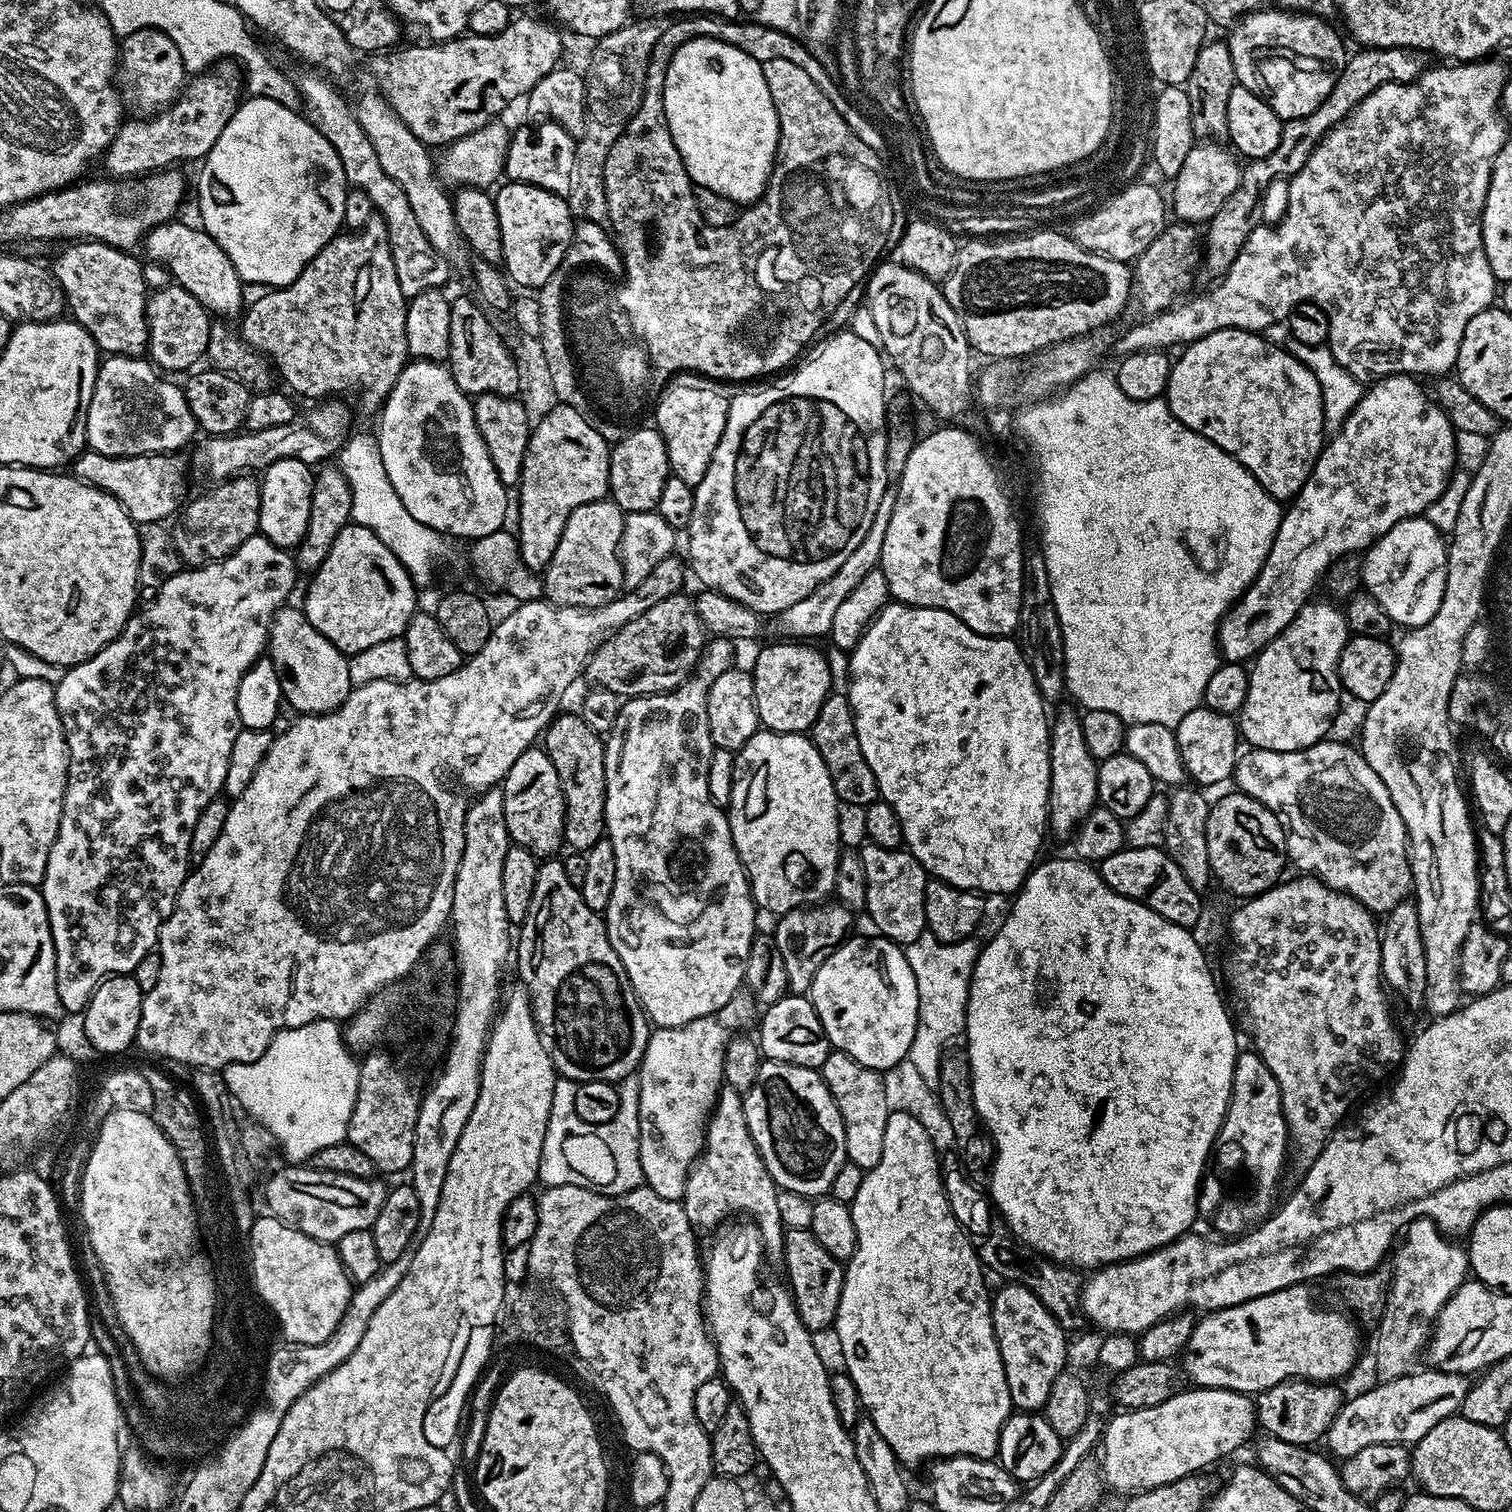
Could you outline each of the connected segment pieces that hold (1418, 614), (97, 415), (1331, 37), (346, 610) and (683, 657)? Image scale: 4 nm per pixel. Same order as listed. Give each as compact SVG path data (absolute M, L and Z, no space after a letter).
M1423 515L1411 516L1409 520L1398 522L1389 532L1382 534L1372 543L1362 556L1362 588L1374 598L1378 598L1382 610L1390 614L1393 625L1407 630L1426 626L1442 602L1442 590L1446 590L1448 577L1448 546L1445 533L1440 532Z
M109 355L107 358L99 361L96 369L96 381L94 382L94 394L90 398L90 406L86 414L86 434L88 435L86 444L89 449L98 454L106 454L107 456L154 456L157 454L176 454L184 448L198 433L198 425L194 414L190 410L190 406L186 402L186 394L183 387L179 383L171 384L147 359L139 356L113 356Z
M1269 6L1259 12L1250 12L1240 17L1238 23L1226 36L1230 58L1234 58L1234 74L1246 90L1258 94L1280 116L1281 121L1297 120L1318 106L1334 90L1334 82L1342 74L1350 52L1344 49L1345 37L1331 28L1327 19L1309 16L1307 12L1289 12L1282 8Z
M348 523L334 538L326 562L314 573L311 573L308 593L304 596L302 611L304 616L345 656L375 646L387 639L403 637L408 629L410 618L416 615L416 595L418 589L412 582L412 576L378 542L378 538L366 526Z
M684 595L662 598L658 606L650 606L646 614L626 622L602 641L586 665L586 676L593 680L591 683L622 698L655 696L658 692L672 692L678 685L685 684L704 653L706 629L695 599Z

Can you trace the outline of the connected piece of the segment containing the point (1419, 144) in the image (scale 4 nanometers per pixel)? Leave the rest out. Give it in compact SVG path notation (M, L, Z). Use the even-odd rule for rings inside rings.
M1485 58L1475 62L1456 62L1448 66L1452 68L1432 68L1432 66L1428 66L1421 72L1417 80L1411 80L1408 84L1383 84L1378 86L1378 90L1374 90L1374 94L1368 94L1366 98L1362 98L1362 102L1358 102L1355 110L1342 123L1331 128L1318 142L1318 146L1314 146L1310 158L1306 158L1306 166L1302 166L1302 170L1298 170L1298 174L1294 174L1288 180L1290 206L1287 214L1280 220L1279 224L1275 226L1258 226L1253 230L1250 238L1246 238L1238 258L1234 258L1228 273L1219 277L1217 284L1220 285L1213 292L1204 292L1201 296L1194 297L1193 300L1185 299L1164 312L1159 312L1156 316L1140 318L1137 324L1132 325L1117 338L1117 357L1123 358L1139 352L1173 350L1172 348L1176 347L1176 349L1179 349L1181 346L1194 343L1194 341L1206 334L1214 334L1218 330L1226 330L1227 328L1237 328L1238 330L1260 334L1265 331L1263 328L1268 328L1271 324L1278 323L1279 320L1280 323L1287 321L1292 308L1298 307L1304 301L1308 301L1318 305L1325 312L1325 316L1329 320L1327 347L1332 349L1333 359L1337 360L1354 379L1364 382L1367 381L1367 376L1383 378L1401 374L1415 374L1420 378L1425 378L1424 376L1440 378L1445 374L1451 373L1456 367L1458 346L1462 346L1462 334L1466 334L1466 325L1470 322L1470 318L1474 318L1474 314L1482 314L1482 310L1493 307L1495 300L1492 299L1495 296L1497 299L1498 296L1498 281L1490 270L1490 262L1486 262L1486 250L1482 242L1482 214L1486 206L1486 194L1490 190L1490 178L1494 170L1494 162L1510 134L1510 128L1504 125L1506 120L1502 115L1504 85L1509 83L1510 76L1508 76L1507 70L1503 68L1505 65L1499 59L1497 59L1498 61L1492 59L1496 58ZM1386 246L1424 246L1424 256L1430 254L1428 260L1432 264L1436 264L1436 268L1432 272L1438 270L1438 274L1432 274L1428 284L1434 284L1436 280L1440 280L1440 296L1450 298L1450 318L1448 318L1448 330L1446 330L1444 336L1440 332L1440 338L1438 338L1438 324L1442 322L1442 316L1440 316L1440 320L1426 320L1424 326L1418 326L1418 324L1414 326L1412 320L1410 322L1400 320L1400 316L1394 318L1394 314L1390 318L1386 318L1386 320L1374 320L1374 314L1362 314L1362 310L1356 306L1356 304L1360 304L1358 294L1364 294L1364 290L1368 294L1368 286L1366 286L1368 280L1364 278L1364 272L1362 272L1362 280L1358 278L1358 270L1362 270L1362 268L1358 268L1358 262L1362 262L1362 258L1368 256L1366 252L1374 250L1374 254L1382 254L1382 250L1386 250Z

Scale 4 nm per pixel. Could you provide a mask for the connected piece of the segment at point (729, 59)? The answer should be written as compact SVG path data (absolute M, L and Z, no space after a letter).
M711 35L694 38L686 42L676 51L674 58L668 63L666 78L664 79L664 109L666 122L670 134L674 138L674 146L686 166L689 178L696 188L705 188L722 198L734 201L737 206L751 206L761 199L768 191L768 179L772 177L772 170L776 166L776 151L780 149L780 127L776 113L777 97L772 96L772 88L768 85L768 76L764 73L765 65L756 61L749 54L744 54L738 47L728 44L727 39L712 40Z

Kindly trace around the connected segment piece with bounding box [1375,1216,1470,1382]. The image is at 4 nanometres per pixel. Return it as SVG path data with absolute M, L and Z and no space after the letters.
M1417 1216L1411 1220L1399 1244L1390 1271L1384 1312L1375 1325L1376 1372L1377 1379L1382 1382L1407 1376L1417 1367L1416 1359L1428 1347L1442 1306L1446 1306L1454 1290L1458 1290L1458 1286L1462 1286L1470 1276L1467 1251L1461 1245L1459 1248L1455 1239L1445 1236L1430 1218Z

